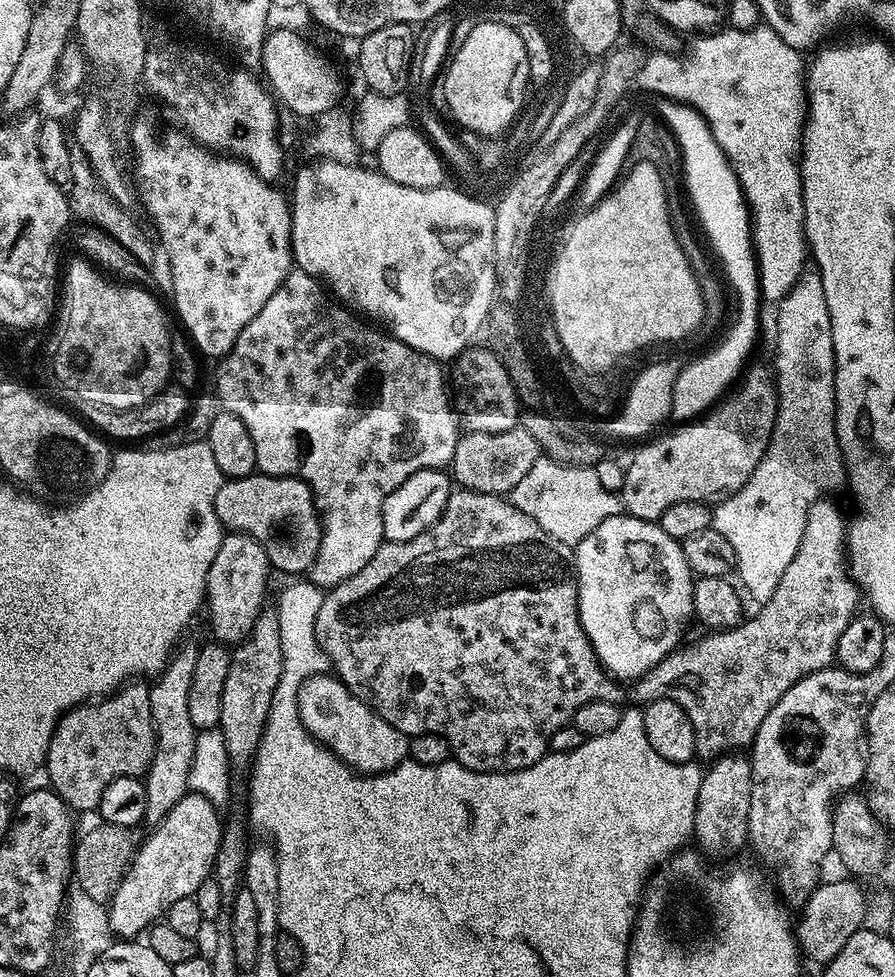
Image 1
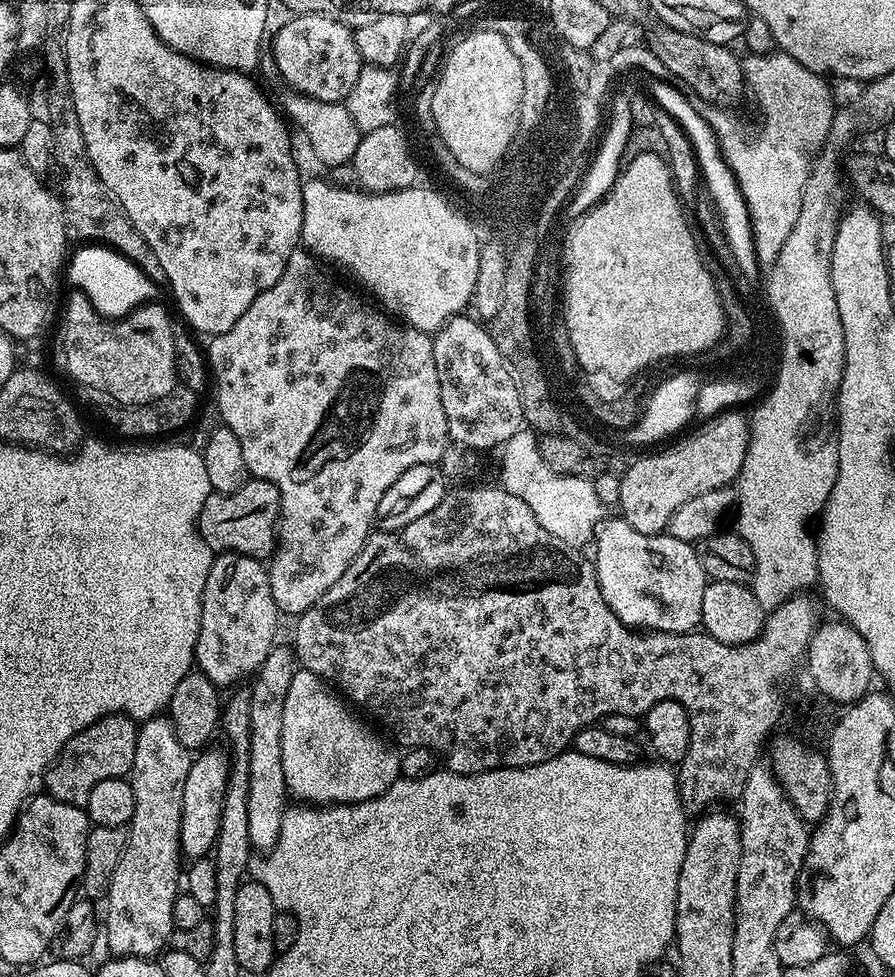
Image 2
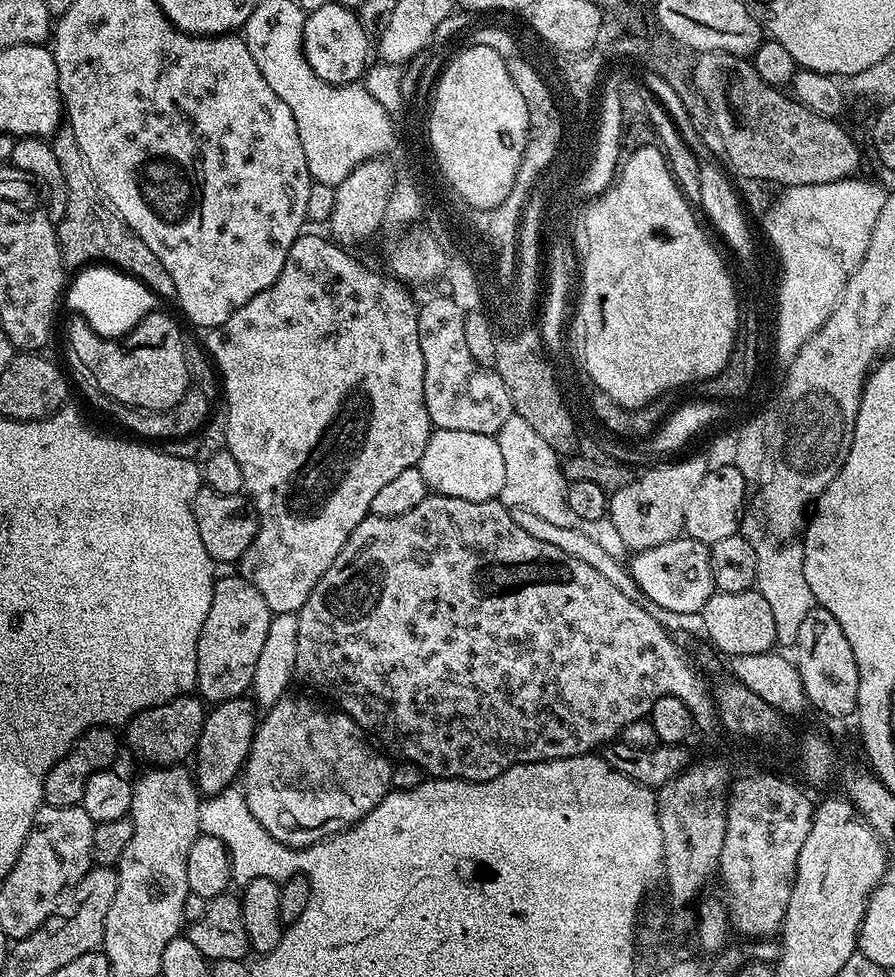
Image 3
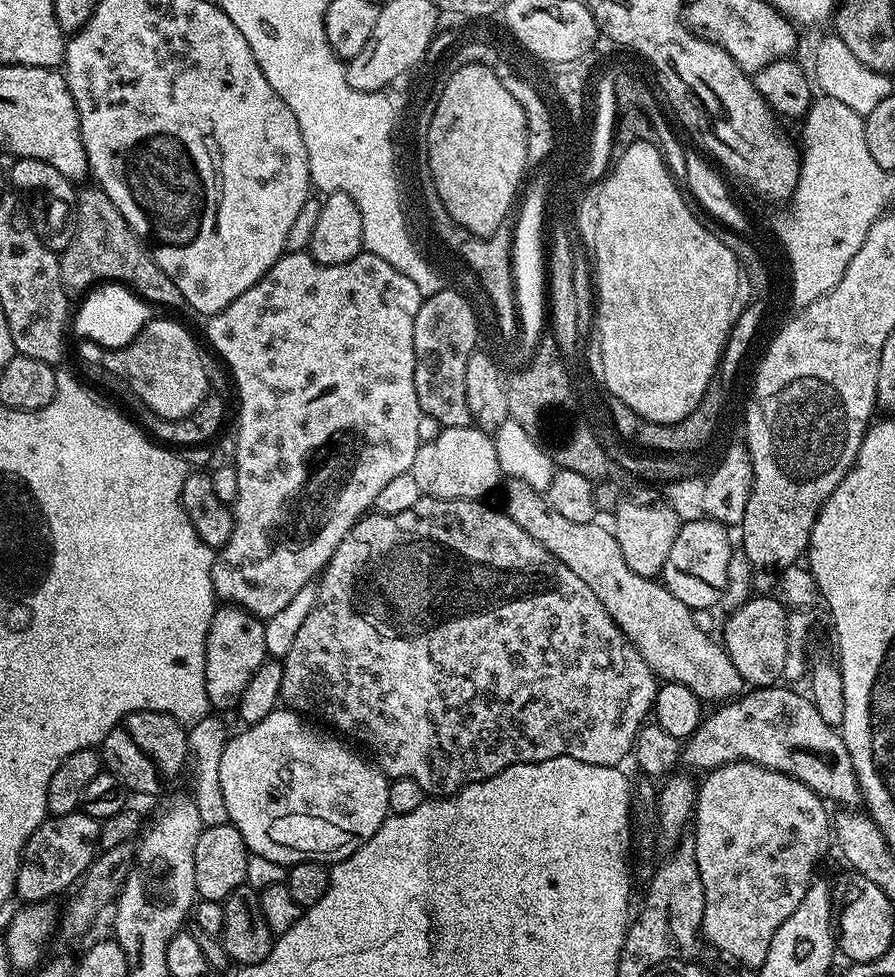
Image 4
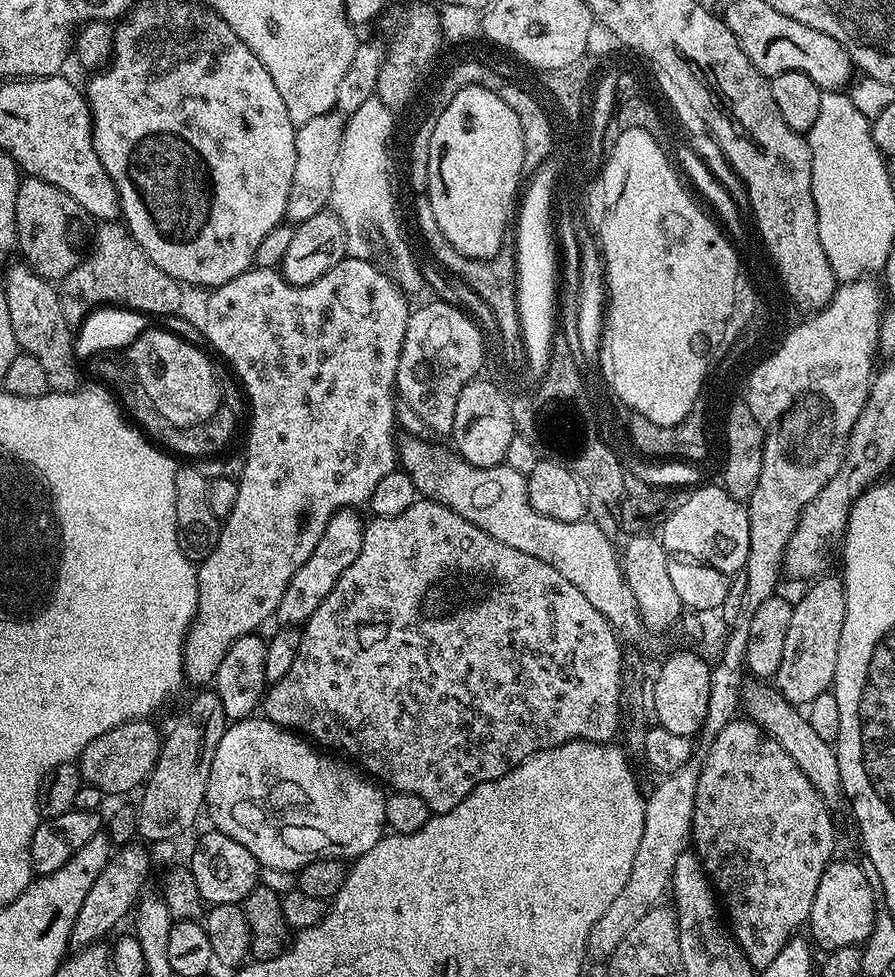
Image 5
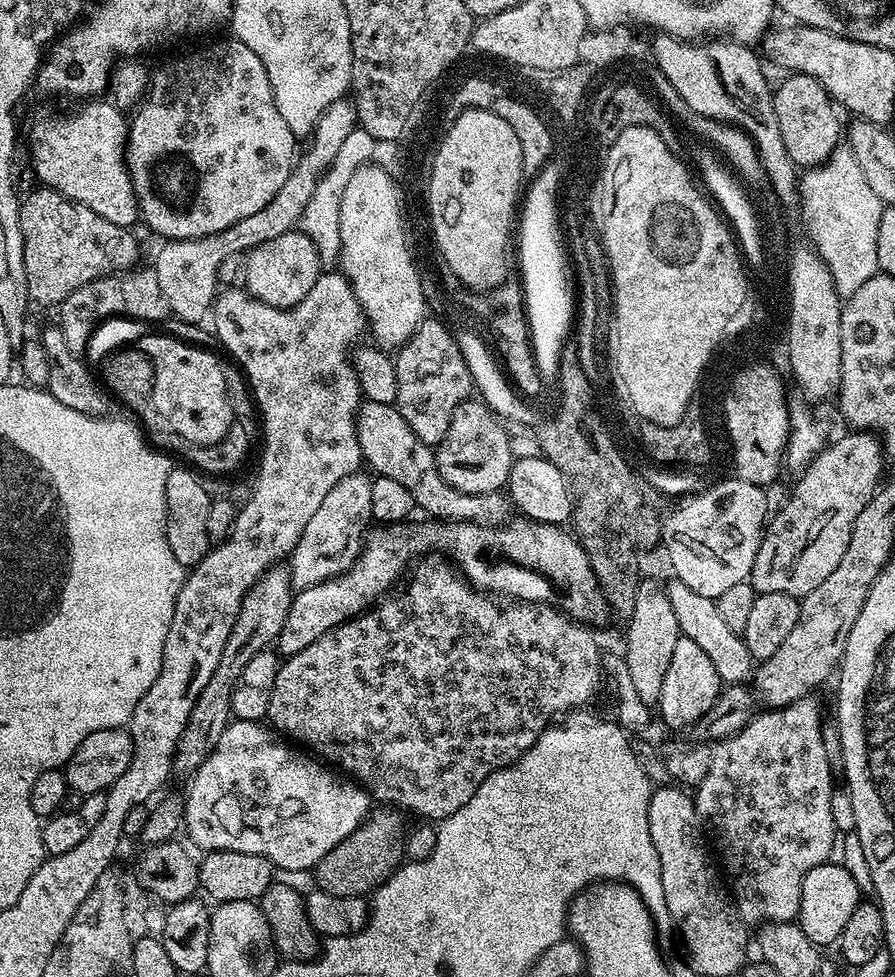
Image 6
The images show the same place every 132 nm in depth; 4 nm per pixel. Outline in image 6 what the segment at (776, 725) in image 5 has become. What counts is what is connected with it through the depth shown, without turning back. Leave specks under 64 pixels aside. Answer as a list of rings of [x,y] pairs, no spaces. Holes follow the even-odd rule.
[[[675,578],[669,579],[666,591],[670,598],[670,606],[674,606],[674,618],[678,618],[681,636],[690,638],[690,642],[696,643],[698,647],[714,662],[714,670],[718,670],[721,681],[728,686],[740,686],[745,683],[744,679],[751,677],[754,672],[754,661],[750,650],[746,650],[743,635],[730,626],[718,614],[718,606],[715,600],[706,598],[702,594],[690,590],[686,582]]]

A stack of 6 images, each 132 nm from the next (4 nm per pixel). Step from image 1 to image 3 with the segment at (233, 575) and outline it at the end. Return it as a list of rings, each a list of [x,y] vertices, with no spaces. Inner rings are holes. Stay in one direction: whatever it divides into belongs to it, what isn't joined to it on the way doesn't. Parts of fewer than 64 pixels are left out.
[[[244,574],[235,575],[221,575],[217,579],[214,598],[210,598],[210,614],[206,614],[202,634],[198,634],[195,691],[201,701],[212,706],[244,696],[251,689],[254,666],[258,666],[262,645],[266,642],[274,615],[251,579]]]

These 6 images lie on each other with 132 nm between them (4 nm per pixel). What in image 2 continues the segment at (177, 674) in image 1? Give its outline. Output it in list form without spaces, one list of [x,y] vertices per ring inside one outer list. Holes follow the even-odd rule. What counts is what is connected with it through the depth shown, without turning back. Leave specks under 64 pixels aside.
[[[167,715],[153,716],[139,725],[134,766],[130,773],[136,799],[134,818],[127,825],[126,850],[122,850],[118,870],[114,870],[114,878],[108,887],[108,913],[102,916],[102,940],[108,943],[113,957],[156,958],[171,941],[174,931],[172,915],[178,895],[176,883],[182,880],[182,786],[186,786],[186,774],[190,774],[193,759],[190,749],[178,740]]]

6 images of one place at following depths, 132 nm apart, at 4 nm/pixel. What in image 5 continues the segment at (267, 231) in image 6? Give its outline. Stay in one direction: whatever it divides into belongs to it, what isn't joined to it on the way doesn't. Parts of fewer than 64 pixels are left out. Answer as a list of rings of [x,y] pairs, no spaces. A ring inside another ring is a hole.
[[[357,43],[354,59],[351,60],[342,82],[338,82],[335,110],[310,118],[310,122],[299,125],[296,130],[296,161],[294,162],[294,182],[290,198],[286,202],[286,217],[293,225],[299,226],[306,218],[325,211],[334,183],[336,163],[339,161],[339,148],[342,146],[345,117],[339,112],[349,114],[374,96],[378,82],[378,70],[384,61],[384,48],[376,44]]]

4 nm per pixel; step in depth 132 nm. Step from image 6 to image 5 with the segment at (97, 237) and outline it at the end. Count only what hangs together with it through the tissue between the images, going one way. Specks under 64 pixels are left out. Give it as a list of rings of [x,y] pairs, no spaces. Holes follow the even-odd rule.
[[[33,176],[21,179],[18,186],[18,198],[14,202],[16,219],[16,243],[23,263],[29,264],[39,276],[59,282],[78,263],[78,255],[72,249],[72,240],[68,237],[68,223],[78,209],[74,198],[58,186],[50,186]]]

